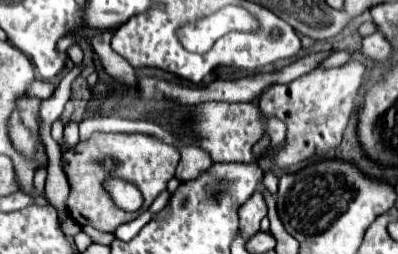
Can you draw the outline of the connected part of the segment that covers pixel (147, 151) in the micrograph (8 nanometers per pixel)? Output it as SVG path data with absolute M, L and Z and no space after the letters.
M93 132L89 140L83 144L79 142L73 150L63 154L63 160L67 162L67 180L71 184L71 194L67 200L67 208L71 218L79 226L93 226L101 232L115 232L117 226L137 218L139 212L125 212L121 210L105 190L107 178L123 178L135 186L143 186L143 208L147 210L151 202L157 198L161 190L165 190L165 184L169 178L175 176L175 168L181 160L179 150L175 146L167 146L159 142L155 136L145 134L105 134L105 132Z

